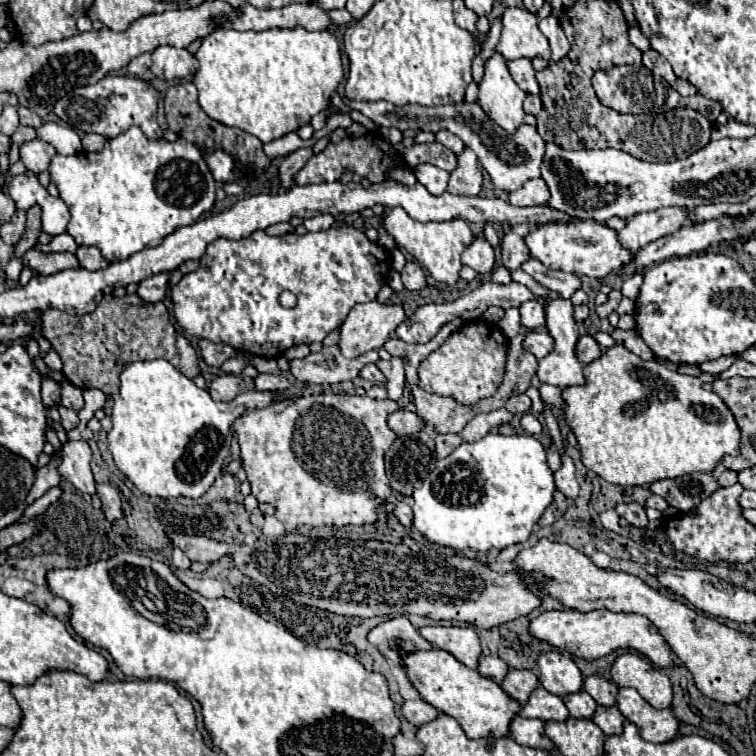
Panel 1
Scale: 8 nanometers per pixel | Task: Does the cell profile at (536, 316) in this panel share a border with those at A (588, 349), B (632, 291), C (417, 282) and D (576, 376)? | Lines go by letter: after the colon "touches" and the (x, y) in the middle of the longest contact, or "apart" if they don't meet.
A: apart
B: apart
C: apart
D: touches (545, 316)

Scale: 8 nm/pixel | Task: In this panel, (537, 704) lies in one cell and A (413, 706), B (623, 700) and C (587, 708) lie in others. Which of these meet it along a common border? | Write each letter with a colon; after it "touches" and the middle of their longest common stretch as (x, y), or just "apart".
A: apart
B: apart
C: touches (565, 706)

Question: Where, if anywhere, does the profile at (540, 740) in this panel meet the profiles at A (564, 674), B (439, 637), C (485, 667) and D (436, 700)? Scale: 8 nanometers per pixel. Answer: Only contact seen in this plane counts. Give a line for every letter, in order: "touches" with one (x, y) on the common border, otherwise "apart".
A: apart
B: apart
C: apart
D: touches (510, 723)

